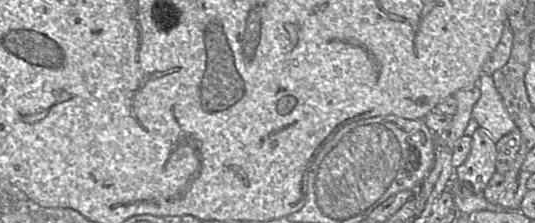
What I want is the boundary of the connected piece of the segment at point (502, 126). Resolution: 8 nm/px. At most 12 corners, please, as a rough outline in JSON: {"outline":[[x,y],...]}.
{"outline":[[482,74],[472,117],[496,143],[517,126]]}

